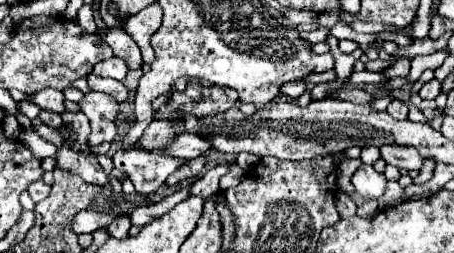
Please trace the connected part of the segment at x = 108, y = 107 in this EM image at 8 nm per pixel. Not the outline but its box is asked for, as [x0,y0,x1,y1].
[78,91,120,145]

